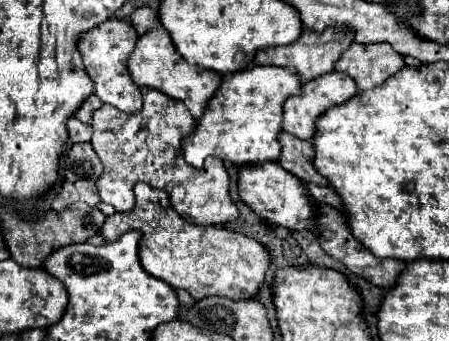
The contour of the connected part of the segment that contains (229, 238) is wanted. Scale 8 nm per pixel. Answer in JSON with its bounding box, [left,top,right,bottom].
[99,183,273,301]

